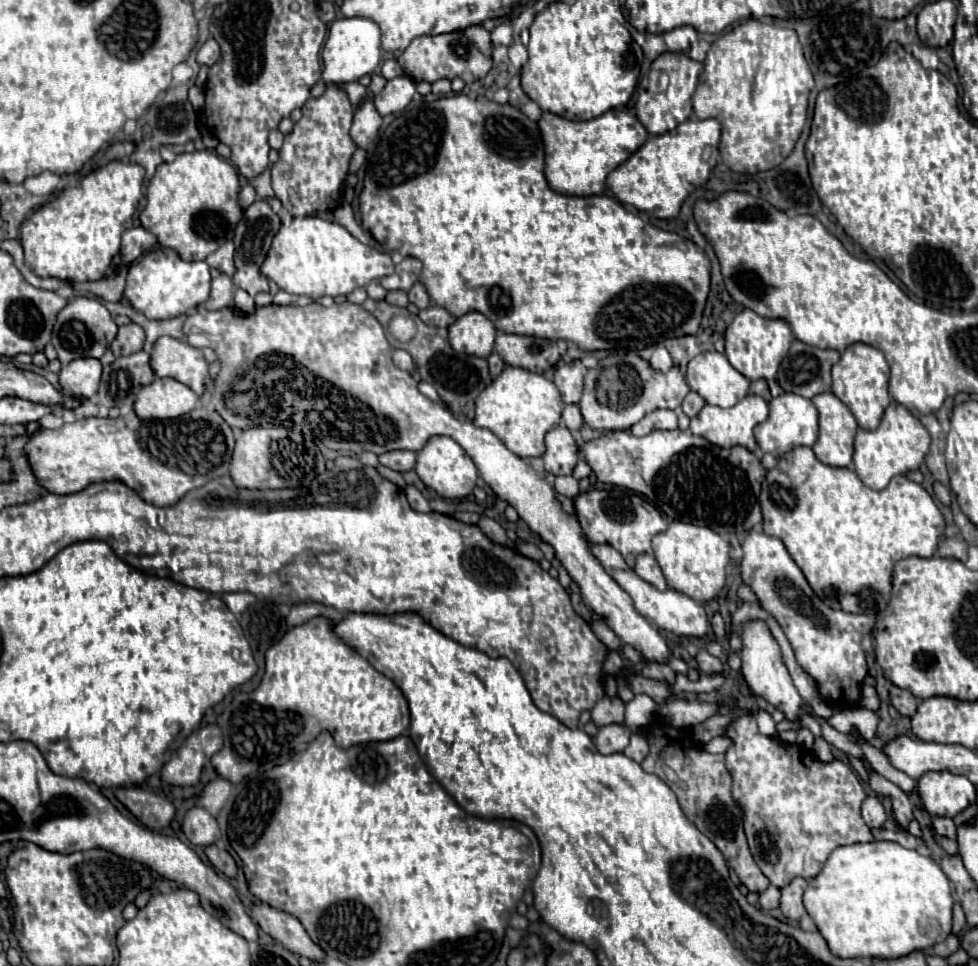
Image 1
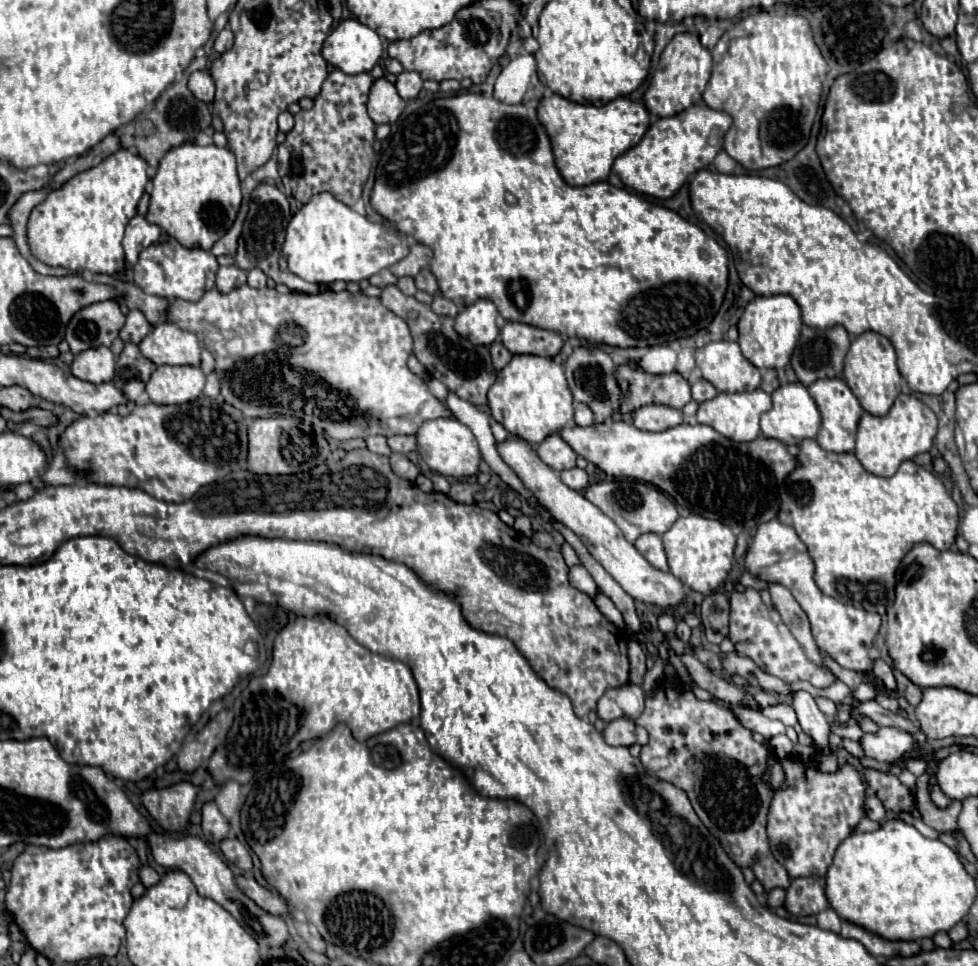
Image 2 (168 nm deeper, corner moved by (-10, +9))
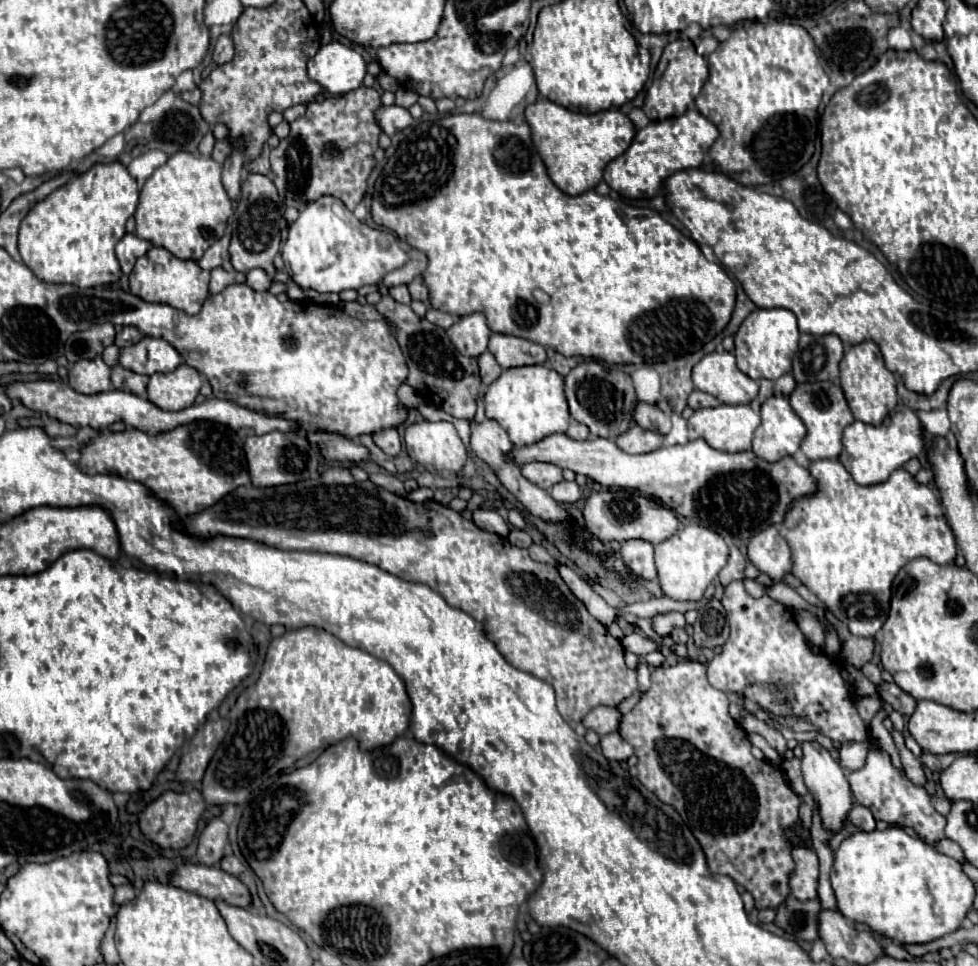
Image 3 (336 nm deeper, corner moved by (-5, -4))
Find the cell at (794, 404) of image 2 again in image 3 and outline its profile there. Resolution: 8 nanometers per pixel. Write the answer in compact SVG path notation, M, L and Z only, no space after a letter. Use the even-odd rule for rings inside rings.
M769 397L761 405L761 425L753 435L753 453L769 463L793 455L803 437L805 423L791 409L785 397Z

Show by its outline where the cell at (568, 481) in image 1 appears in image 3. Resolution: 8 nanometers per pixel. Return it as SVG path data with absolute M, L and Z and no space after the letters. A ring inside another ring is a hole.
M561 481L551 489L551 497L559 503L575 503L581 497L581 489L575 481Z

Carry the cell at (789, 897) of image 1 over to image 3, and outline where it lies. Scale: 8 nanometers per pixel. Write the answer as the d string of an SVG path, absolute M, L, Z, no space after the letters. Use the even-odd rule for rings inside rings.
M789 895L787 901L777 907L775 925L795 935L797 939L813 941L819 937L819 913L821 913L819 899L799 901Z

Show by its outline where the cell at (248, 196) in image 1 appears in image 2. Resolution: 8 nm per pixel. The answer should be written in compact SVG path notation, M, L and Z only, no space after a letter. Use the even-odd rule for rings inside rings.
M248 196L244 198L244 202L242 202L236 220L234 221L232 227L214 246L212 246L212 254L214 256L222 256L222 254L234 254L238 247L238 240L242 234L244 222L246 216L248 214L249 206L248 206Z

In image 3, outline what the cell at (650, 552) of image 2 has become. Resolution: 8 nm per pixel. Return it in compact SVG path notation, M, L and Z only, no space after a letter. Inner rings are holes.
M631 539L621 543L621 557L625 565L637 573L645 581L655 581L657 579L657 569L653 561L653 545L641 539Z

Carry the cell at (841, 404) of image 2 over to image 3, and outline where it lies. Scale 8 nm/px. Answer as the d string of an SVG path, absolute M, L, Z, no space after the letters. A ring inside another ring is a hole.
M819 381L819 383L797 385L789 397L789 403L807 427L807 435L801 443L801 451L811 461L815 461L815 459L837 459L839 453L843 451L843 429L847 425L851 425L851 421L855 421L849 405L843 397L839 383Z

